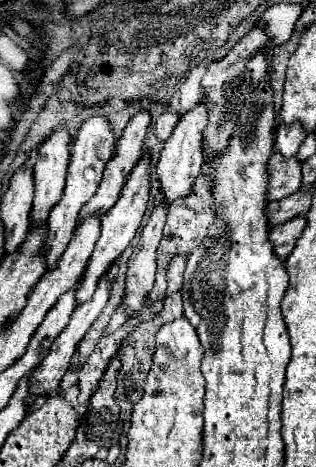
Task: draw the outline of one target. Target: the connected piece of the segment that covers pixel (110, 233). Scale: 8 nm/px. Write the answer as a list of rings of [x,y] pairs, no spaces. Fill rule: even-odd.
[[[145,154],[139,164],[133,168],[127,184],[123,186],[123,192],[115,204],[115,208],[111,208],[111,212],[107,212],[101,218],[101,236],[95,244],[95,250],[91,254],[91,260],[87,264],[87,270],[83,274],[83,282],[79,284],[77,292],[75,292],[75,304],[81,304],[85,300],[91,300],[93,292],[97,290],[97,282],[99,278],[111,268],[111,264],[121,256],[121,252],[131,244],[131,240],[135,238],[135,232],[143,220],[145,208],[147,208],[147,200],[149,200],[149,156]]]

